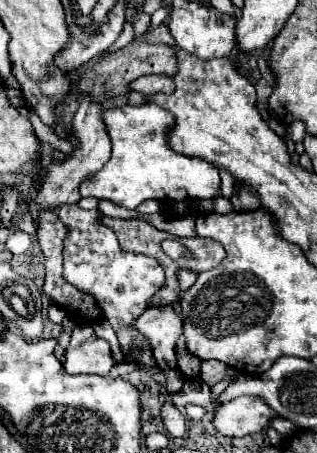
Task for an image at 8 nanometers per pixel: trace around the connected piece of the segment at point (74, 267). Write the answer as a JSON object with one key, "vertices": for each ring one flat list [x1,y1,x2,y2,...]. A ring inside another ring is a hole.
{"vertices":[[65,204,65,206,57,208,57,214,69,228,69,234,65,238,65,250,63,250,65,280,69,284,77,286,81,292,95,296,97,304,103,310,105,320,109,320,109,324,113,326,113,330,119,338,119,348,121,348,123,360,127,364,135,362,141,368,149,366,149,368,157,368,161,374,165,374,165,370,161,370,153,358,149,340,143,338,143,334,133,328,133,322,145,312,147,300,165,282,161,264,155,258,121,250,113,230,107,230,97,222,97,216,101,216,99,210,83,210,77,204]]}

